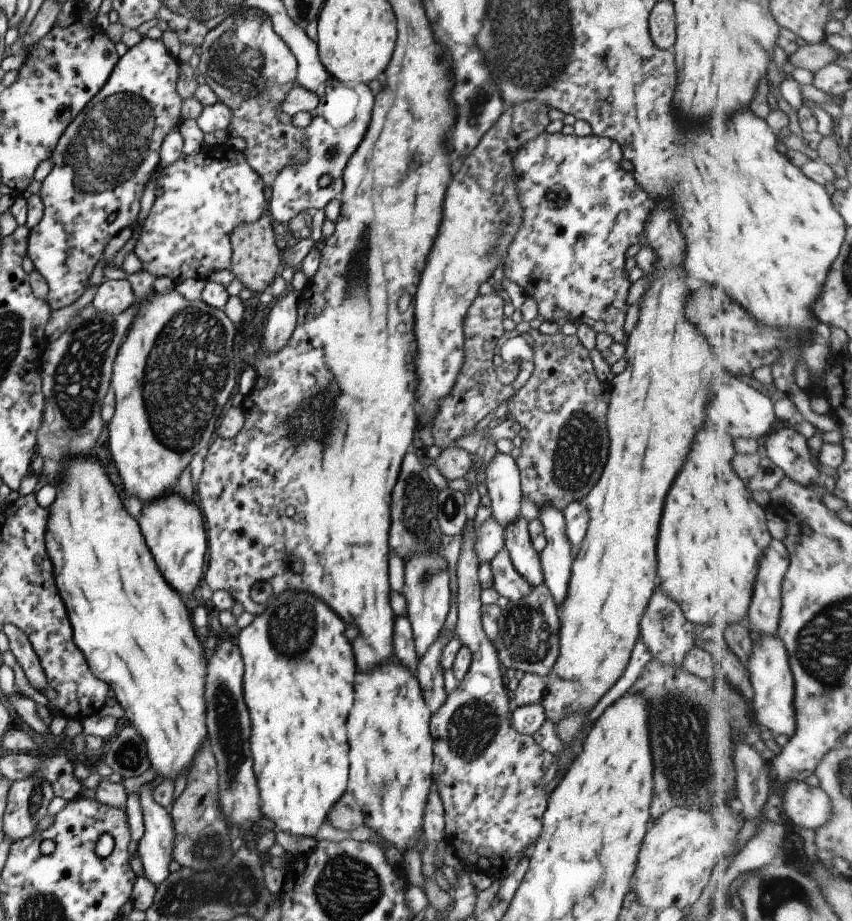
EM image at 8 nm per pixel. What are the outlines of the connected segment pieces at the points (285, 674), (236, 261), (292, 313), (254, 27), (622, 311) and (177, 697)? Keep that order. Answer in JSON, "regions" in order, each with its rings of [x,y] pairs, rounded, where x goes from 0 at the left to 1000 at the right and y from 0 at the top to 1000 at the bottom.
{"regions":[[[[338,641],[326,648],[319,648],[311,660],[311,664],[300,668],[297,675],[284,683],[279,688],[279,706],[282,706],[288,730],[285,735],[285,751],[295,781],[295,821],[297,836],[303,856],[305,856],[305,879],[309,888],[322,893],[324,901],[331,901],[343,908],[371,909],[376,897],[384,893],[380,886],[385,886],[387,877],[401,866],[406,860],[406,847],[408,847],[408,803],[406,803],[406,782],[413,771],[413,758],[415,758],[415,734],[418,734],[418,717],[413,701],[408,693],[404,691],[404,675],[380,654],[363,644]]],[[[310,232],[297,243],[279,245],[271,255],[273,278],[269,293],[296,320],[306,320],[320,308],[331,287],[331,273],[324,267],[319,243],[317,237]]],[[[343,309],[317,333],[317,341],[311,350],[305,378],[315,383],[325,383],[340,370],[349,351],[349,333],[352,321],[351,312]]],[[[283,10],[282,15],[269,15],[264,22],[244,35],[236,49],[235,69],[230,80],[239,84],[239,89],[251,98],[258,112],[270,117],[272,134],[268,144],[270,149],[289,152],[290,161],[285,165],[291,179],[308,193],[311,200],[319,201],[324,191],[343,175],[357,177],[360,173],[358,161],[358,141],[342,135],[340,126],[331,122],[330,114],[335,103],[347,93],[349,66],[340,52],[320,33],[317,20],[303,11]]],[[[638,143],[628,152],[619,155],[607,167],[602,175],[604,181],[604,200],[609,204],[609,217],[614,227],[614,245],[606,254],[601,266],[596,269],[595,280],[592,282],[589,291],[593,302],[599,303],[610,309],[615,315],[615,321],[629,325],[631,329],[631,345],[638,349],[654,349],[656,345],[667,345],[670,350],[682,353],[690,353],[702,363],[711,362],[721,371],[736,371],[737,363],[731,358],[731,352],[736,341],[735,324],[741,307],[738,306],[738,293],[735,293],[735,273],[742,266],[757,262],[756,243],[761,241],[768,217],[750,202],[744,194],[742,187],[735,187],[728,176],[730,174],[728,159],[718,152],[701,147],[678,149],[677,147],[662,148],[660,144],[642,145]]],[[[106,493],[99,497],[81,496],[76,501],[76,510],[73,515],[75,515],[75,528],[68,534],[68,539],[66,539],[61,552],[59,552],[59,565],[56,565],[56,580],[53,582],[53,591],[54,595],[56,595],[55,603],[60,608],[60,612],[63,612],[62,620],[66,619],[66,623],[63,623],[66,625],[63,628],[66,641],[69,647],[73,647],[73,651],[77,654],[77,658],[80,658],[80,669],[82,669],[82,676],[85,678],[88,701],[96,708],[104,727],[112,733],[112,736],[120,738],[122,742],[127,740],[127,745],[134,749],[134,756],[136,756],[138,764],[148,771],[148,780],[153,782],[153,786],[162,793],[162,797],[171,806],[171,812],[174,812],[171,819],[174,819],[174,825],[176,825],[176,834],[183,840],[204,848],[209,845],[209,840],[216,840],[218,836],[223,836],[223,832],[228,827],[228,821],[232,819],[232,814],[239,810],[239,803],[244,801],[242,764],[239,764],[242,714],[239,714],[237,699],[230,693],[223,667],[221,667],[221,662],[216,658],[217,655],[197,636],[197,632],[192,630],[192,625],[185,621],[183,610],[181,610],[181,606],[176,602],[169,584],[167,584],[162,567],[143,552],[143,545],[141,545],[141,541],[138,541],[131,523],[127,521],[124,510],[113,499],[108,499],[108,493]]]]}

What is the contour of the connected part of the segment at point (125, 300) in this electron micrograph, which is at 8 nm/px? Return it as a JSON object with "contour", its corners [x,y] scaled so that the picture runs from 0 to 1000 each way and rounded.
{"contour":[[[127,303],[116,311],[107,330],[114,339],[136,344],[147,339],[158,326],[157,317],[149,303],[141,305]]]}

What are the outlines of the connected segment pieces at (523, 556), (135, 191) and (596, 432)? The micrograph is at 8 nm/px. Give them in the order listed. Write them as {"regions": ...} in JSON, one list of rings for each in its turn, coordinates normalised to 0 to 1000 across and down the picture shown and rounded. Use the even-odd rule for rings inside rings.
{"regions":[[[[613,560],[593,574],[593,595],[603,618],[624,636],[638,633],[635,607],[624,592],[620,567]]],[[[169,39],[165,46],[162,46],[162,48],[153,52],[143,63],[140,63],[140,67],[136,69],[130,85],[127,85],[124,92],[113,102],[112,106],[108,106],[107,111],[103,111],[103,114],[96,122],[87,128],[87,131],[77,139],[76,145],[70,150],[63,163],[63,168],[61,169],[61,172],[65,173],[63,182],[61,182],[61,187],[59,187],[55,193],[49,198],[49,205],[46,208],[52,224],[50,237],[41,248],[34,250],[31,275],[40,286],[41,293],[47,295],[54,304],[58,317],[53,328],[59,332],[60,338],[69,337],[86,330],[102,316],[104,309],[103,305],[107,302],[110,290],[122,277],[124,267],[130,263],[129,260],[144,249],[157,246],[160,243],[164,230],[164,217],[170,202],[187,182],[189,157],[191,156],[192,150],[195,150],[202,141],[205,141],[205,138],[210,138],[214,132],[212,119],[215,107],[208,100],[210,81],[211,67],[209,63],[200,59],[190,43],[177,43]]],[[[607,357],[593,359],[580,380],[580,402],[588,417],[601,417],[610,404],[608,392],[588,390],[587,379],[596,369],[612,364],[627,381],[628,402],[617,418],[610,421],[596,436],[596,446],[602,456],[613,463],[614,480],[604,504],[609,509],[615,543],[626,545],[634,553],[644,546],[650,553],[662,555],[671,545],[681,545],[702,524],[714,498],[715,473],[711,466],[711,450],[717,428],[717,416],[701,410],[691,381],[677,365],[635,363],[622,357],[613,362]]]]}

